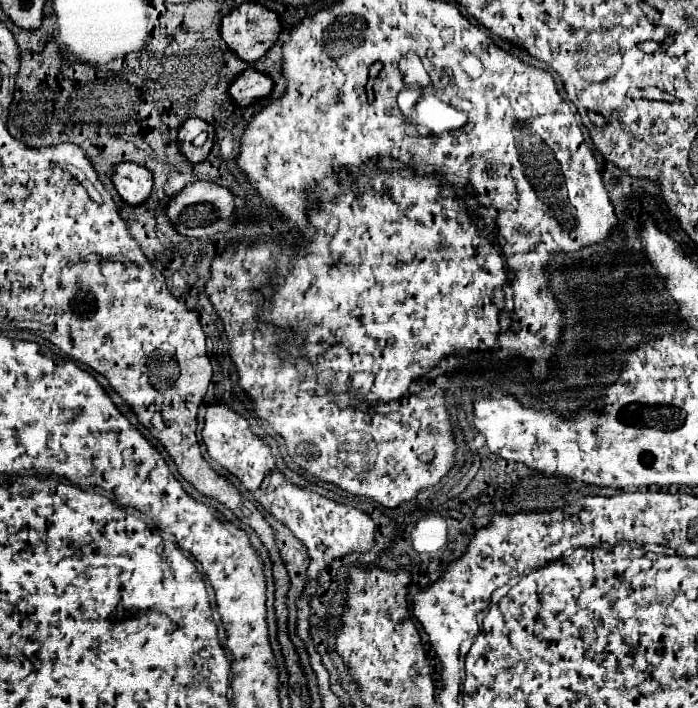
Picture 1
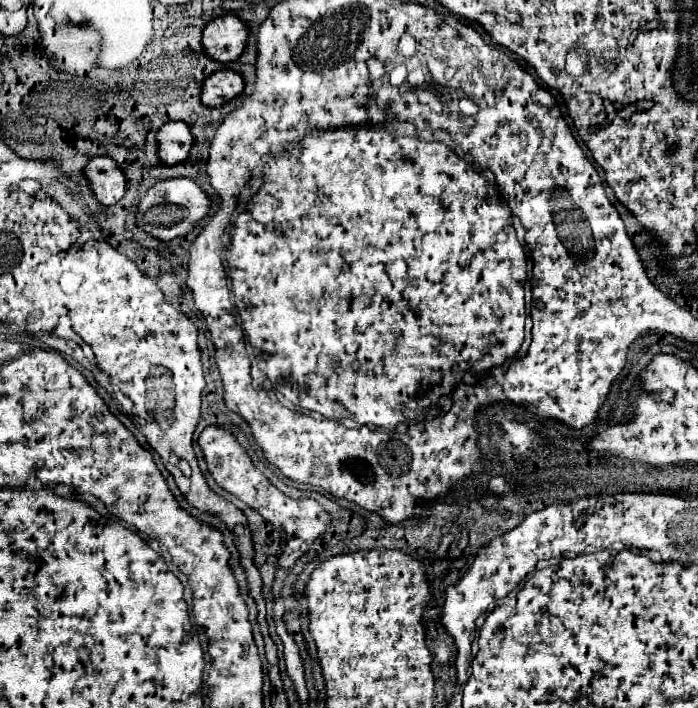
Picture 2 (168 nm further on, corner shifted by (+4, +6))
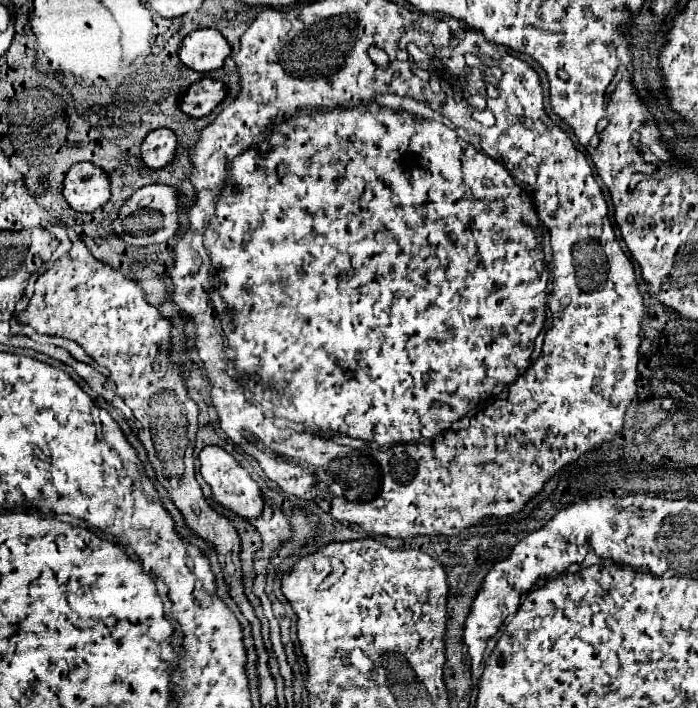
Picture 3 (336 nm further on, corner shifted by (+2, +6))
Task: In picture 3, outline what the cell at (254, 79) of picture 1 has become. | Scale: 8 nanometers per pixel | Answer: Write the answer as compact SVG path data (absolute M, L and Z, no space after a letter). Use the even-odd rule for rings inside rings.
M205 77L187 89L187 93L181 99L181 107L183 111L187 111L187 115L205 117L225 99L225 95L227 87L223 81Z

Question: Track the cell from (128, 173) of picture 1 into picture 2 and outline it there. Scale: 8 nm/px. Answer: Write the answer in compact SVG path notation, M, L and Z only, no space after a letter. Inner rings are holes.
M93 157L85 165L83 175L101 205L115 205L125 195L125 175L109 157Z

